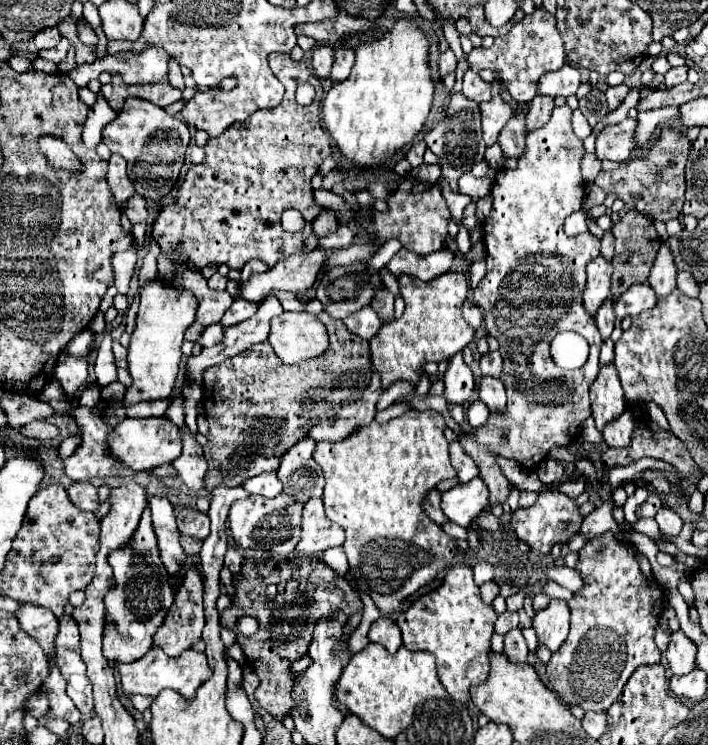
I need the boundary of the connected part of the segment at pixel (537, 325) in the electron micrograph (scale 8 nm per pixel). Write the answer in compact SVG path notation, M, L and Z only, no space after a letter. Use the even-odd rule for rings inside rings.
M568 105L554 107L550 123L544 123L542 127L528 133L526 155L518 159L516 169L500 169L496 173L496 183L492 187L494 205L482 223L488 273L474 289L474 303L484 313L488 335L496 337L500 343L498 351L504 359L500 381L506 387L508 403L504 411L490 411L490 417L484 425L476 427L474 433L464 433L458 441L480 469L480 479L490 491L488 505L504 505L510 491L516 489L516 485L502 473L498 457L514 459L524 469L536 467L548 457L554 445L570 445L582 421L592 415L588 387L600 369L598 353L602 337L594 323L594 315L590 315L582 303L582 291L586 287L586 263L600 255L600 239L592 233L582 233L576 237L564 233L566 217L574 211L580 211L584 199L584 177L580 171L580 161L586 151L582 141L572 133L570 117L572 109ZM560 331L580 333L590 345L588 361L576 371L558 367L550 355L550 343Z

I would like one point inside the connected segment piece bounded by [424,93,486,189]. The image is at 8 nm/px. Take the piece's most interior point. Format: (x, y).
(457, 140)

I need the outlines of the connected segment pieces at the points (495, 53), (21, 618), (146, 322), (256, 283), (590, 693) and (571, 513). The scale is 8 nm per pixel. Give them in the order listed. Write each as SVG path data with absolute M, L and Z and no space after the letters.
M536 7L534 13L518 21L506 35L496 37L492 47L474 47L472 53L466 55L466 61L472 71L480 71L480 69L498 71L498 75L506 79L512 99L516 103L530 103L538 93L538 79L546 71L554 71L562 67L566 61L562 37L556 29L556 17L544 11L544 7Z
M20 603L16 609L16 619L20 627L34 637L48 657L54 655L54 639L58 633L58 619L46 607L34 603Z
M156 281L142 289L136 327L130 335L128 345L128 373L132 375L132 385L126 391L128 403L166 399L172 395L182 359L180 345L184 339L184 331L194 321L196 307L198 303L190 293L168 289Z
M320 247L308 253L294 253L276 263L270 271L252 275L250 281L242 285L242 297L262 303L268 295L272 295L272 291L292 291L296 295L304 295L314 285L324 261L326 251Z
M602 533L590 539L578 553L576 573L582 577L584 587L568 601L570 607L570 633L558 653L546 665L548 685L558 693L566 705L580 705L584 711L606 711L622 693L630 675L642 665L660 663L660 651L654 643L658 619L666 607L666 591L642 573L638 563L638 549L620 543L614 533Z
M542 491L542 493L538 493L538 499L532 507L522 507L512 513L512 521L510 521L508 529L510 529L510 533L514 531L514 535L518 539L522 539L530 545L532 555L542 557L542 555L550 553L554 543L566 543L574 533L578 533L580 525L582 525L582 517L578 513L578 507L566 493L558 493L558 491L544 493Z

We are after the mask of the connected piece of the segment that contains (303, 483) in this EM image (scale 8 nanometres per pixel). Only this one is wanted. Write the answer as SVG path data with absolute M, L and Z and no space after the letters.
M304 437L280 459L278 477L284 483L284 491L298 501L308 501L310 497L322 495L324 479L318 463L314 463L312 457L314 445L316 441L312 437Z

